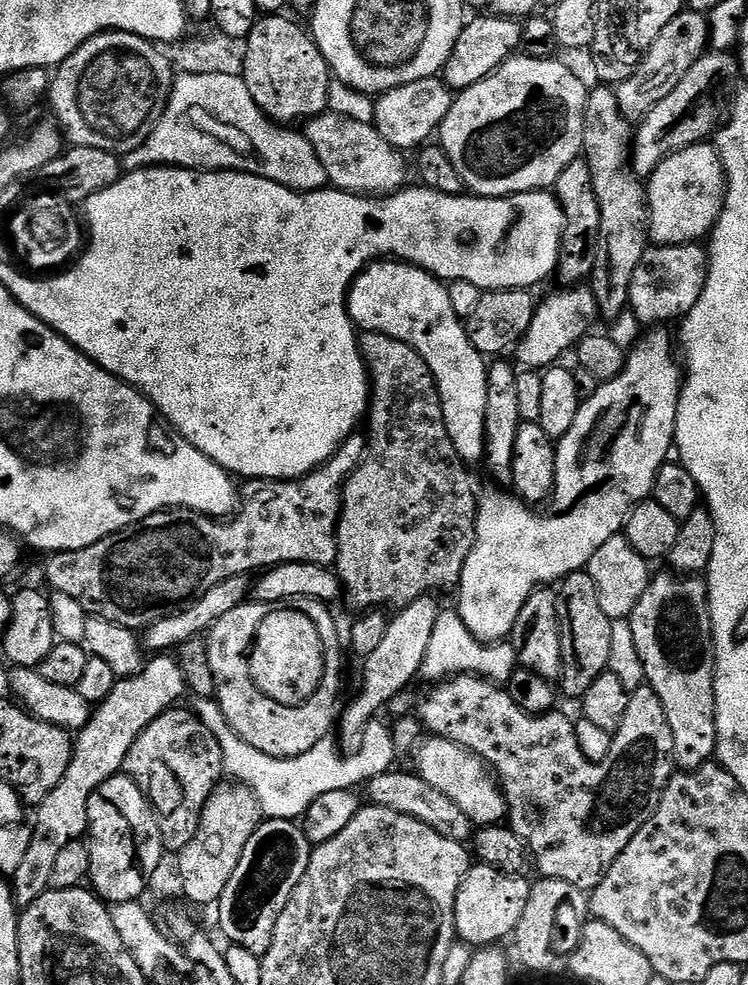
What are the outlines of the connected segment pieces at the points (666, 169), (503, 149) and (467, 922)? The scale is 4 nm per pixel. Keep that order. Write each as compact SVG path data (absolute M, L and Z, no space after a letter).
M701 142L667 156L647 177L646 187L651 243L694 244L711 233L722 214L724 193L728 191L728 175L715 143Z
M525 54L513 55L511 60L507 60L497 72L492 72L482 82L474 86L463 89L453 99L450 106L450 114L440 123L438 133L438 143L441 148L450 154L454 166L458 170L460 177L464 179L464 187L471 195L478 197L485 196L513 196L519 192L539 192L541 190L551 189L558 182L558 174L570 166L583 153L584 150L584 115L586 114L586 102L590 91L589 85L584 85L562 61L557 58L532 57Z
M483 862L473 863L464 876L456 899L454 916L457 937L476 950L499 945L504 942L500 940L507 936L509 939L515 933L530 898L532 884L524 879L523 875L511 876Z

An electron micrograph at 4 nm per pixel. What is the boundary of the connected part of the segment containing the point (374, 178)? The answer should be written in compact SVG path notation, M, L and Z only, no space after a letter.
M329 110L314 116L303 125L302 131L314 146L314 152L326 166L328 184L342 192L357 194L387 194L399 192L409 183L410 164L404 161L405 153L390 146L382 134L378 134L375 123L355 120L340 112Z

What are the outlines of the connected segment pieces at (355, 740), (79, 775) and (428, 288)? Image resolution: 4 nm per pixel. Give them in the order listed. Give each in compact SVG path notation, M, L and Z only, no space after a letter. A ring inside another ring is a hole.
M431 595L410 602L399 609L389 619L388 629L378 650L363 661L364 682L352 701L343 705L338 716L338 743L345 753L356 752L361 745L362 734L371 720L381 715L380 711L411 682L421 675L426 650L430 646L430 634L434 634L434 622L441 612L441 605L436 605ZM348 704L348 705L347 705ZM340 732L340 736L339 736Z
M156 654L139 672L117 679L110 696L95 705L86 726L75 733L70 766L66 766L62 782L58 782L58 786L54 786L54 790L50 790L50 794L46 794L46 798L35 809L36 824L31 825L30 846L18 870L10 878L12 899L21 909L29 908L43 892L52 888L50 874L54 870L58 853L87 833L90 794L94 794L102 782L121 775L126 754L130 754L130 746L134 746L142 730L146 730L150 722L154 722L169 708L177 707L187 692L188 683L179 659L172 654Z
M395 258L373 262L356 277L348 293L348 312L352 323L364 332L381 332L411 344L430 366L440 391L446 430L466 462L483 461L486 456L484 419L488 364L470 342L468 329L450 306L447 287L431 272L405 264Z

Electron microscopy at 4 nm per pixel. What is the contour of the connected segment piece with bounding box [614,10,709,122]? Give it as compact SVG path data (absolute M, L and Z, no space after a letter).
M691 10L679 12L670 26L666 26L666 30L654 38L654 46L650 46L642 58L638 70L634 70L634 74L630 74L630 78L621 84L615 85L618 106L624 117L633 122L643 120L650 110L654 110L654 106L658 106L658 102L662 102L662 98L666 98L666 94L670 94L670 90L674 90L674 86L678 86L678 82L682 82L682 78L686 78L686 70L690 70L690 66L704 56L708 47L707 15Z

